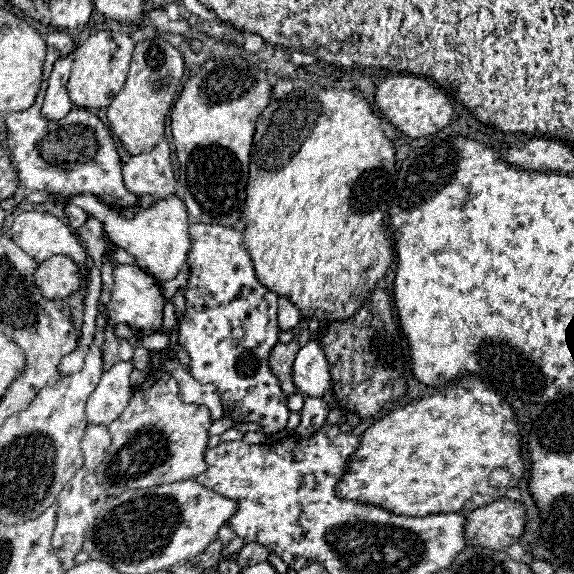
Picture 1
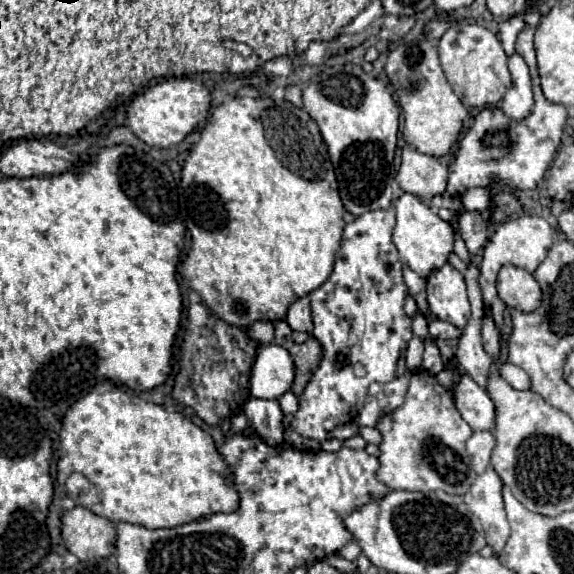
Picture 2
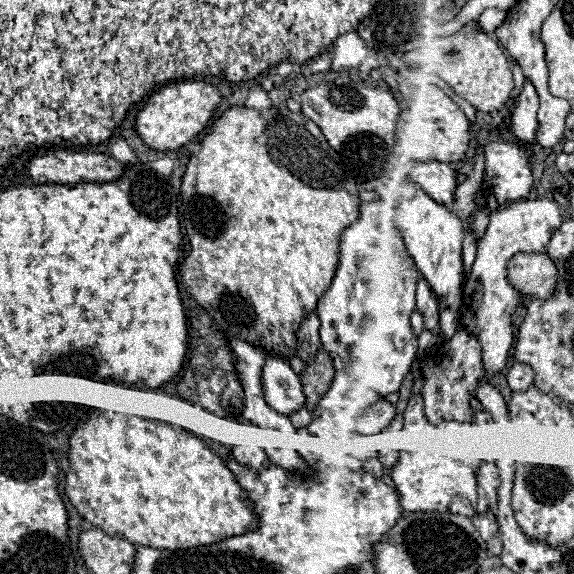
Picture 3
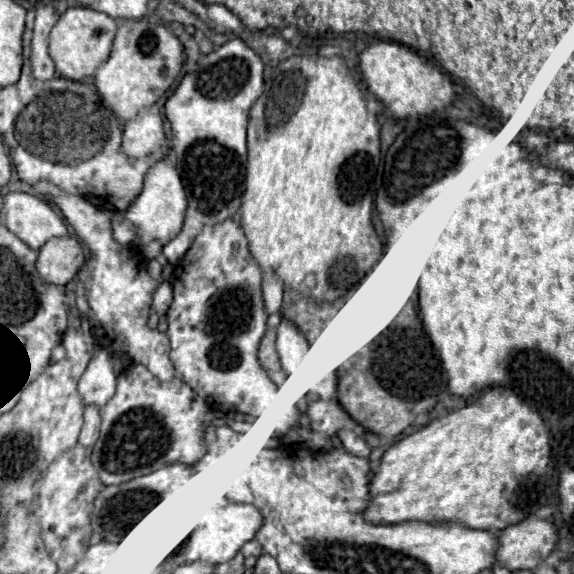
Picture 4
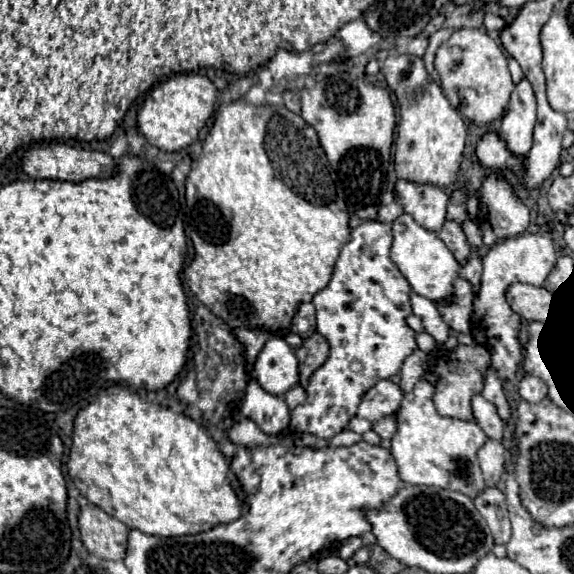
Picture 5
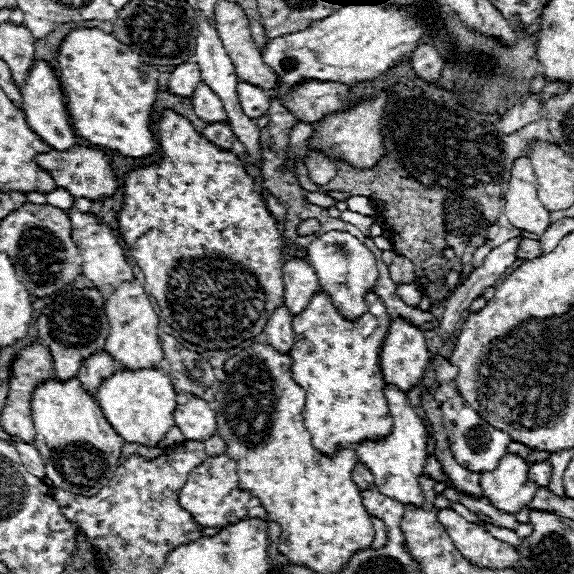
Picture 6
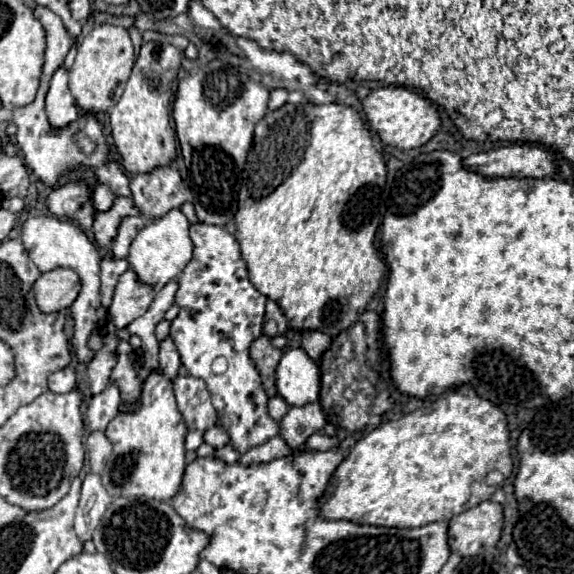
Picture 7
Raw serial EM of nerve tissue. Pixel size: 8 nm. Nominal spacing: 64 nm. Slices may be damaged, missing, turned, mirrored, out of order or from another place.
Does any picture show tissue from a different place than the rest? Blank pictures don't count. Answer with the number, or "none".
6

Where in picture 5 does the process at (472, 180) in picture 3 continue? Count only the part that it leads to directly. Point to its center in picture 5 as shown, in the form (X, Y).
(451, 234)

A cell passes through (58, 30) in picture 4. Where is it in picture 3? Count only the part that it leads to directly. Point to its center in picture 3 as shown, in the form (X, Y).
(474, 67)

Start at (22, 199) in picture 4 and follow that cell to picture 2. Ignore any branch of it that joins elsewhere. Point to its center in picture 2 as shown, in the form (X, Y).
(524, 243)

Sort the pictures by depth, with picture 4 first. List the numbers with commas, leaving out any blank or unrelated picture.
4, 1, 2, 7, 5, 3

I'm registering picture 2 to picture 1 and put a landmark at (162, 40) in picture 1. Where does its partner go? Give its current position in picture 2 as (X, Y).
(406, 41)

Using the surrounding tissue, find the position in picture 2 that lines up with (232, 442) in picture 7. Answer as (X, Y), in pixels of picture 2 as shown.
(334, 436)

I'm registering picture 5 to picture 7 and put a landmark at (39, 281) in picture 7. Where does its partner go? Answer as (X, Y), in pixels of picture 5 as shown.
(543, 293)

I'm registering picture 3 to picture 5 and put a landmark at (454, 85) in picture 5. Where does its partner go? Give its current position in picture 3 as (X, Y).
(455, 78)

